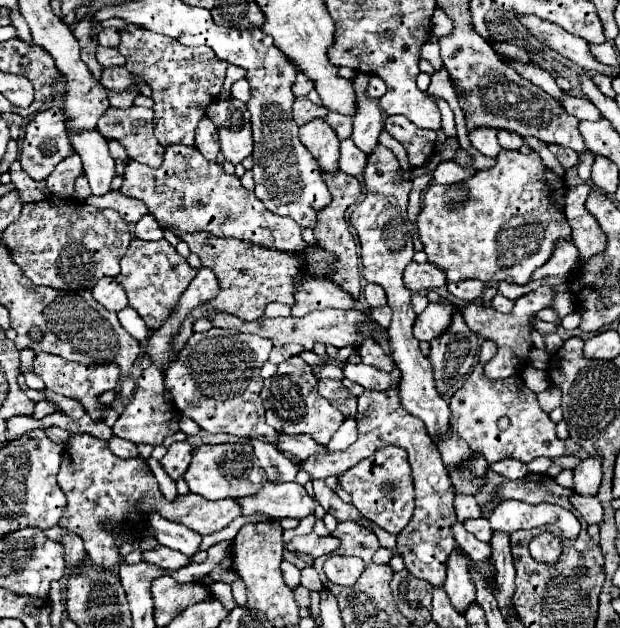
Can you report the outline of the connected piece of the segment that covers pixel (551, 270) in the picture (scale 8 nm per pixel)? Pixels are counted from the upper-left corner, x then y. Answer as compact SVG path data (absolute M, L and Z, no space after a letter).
M557 242L559 246L555 248L555 252L551 254L549 262L543 268L537 268L537 272L533 272L533 280L545 278L545 276L567 276L571 270L577 268L577 248L573 242Z

